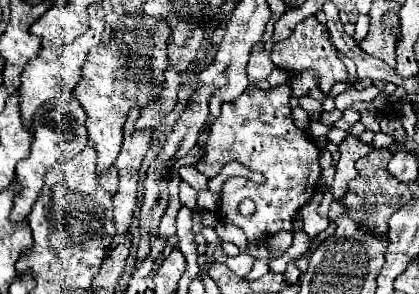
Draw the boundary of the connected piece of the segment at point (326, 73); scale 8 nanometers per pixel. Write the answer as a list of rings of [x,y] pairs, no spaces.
[[[310,16],[306,18],[304,22],[300,22],[292,36],[286,38],[284,42],[278,42],[274,44],[272,52],[270,52],[270,60],[276,68],[284,68],[288,70],[290,74],[298,74],[306,68],[312,68],[318,72],[318,86],[324,94],[330,94],[332,86],[336,82],[346,82],[348,80],[348,72],[346,72],[346,66],[344,62],[338,58],[336,54],[336,48],[332,46],[332,40],[328,38],[328,32],[324,30],[324,26],[316,20],[316,16]]]

